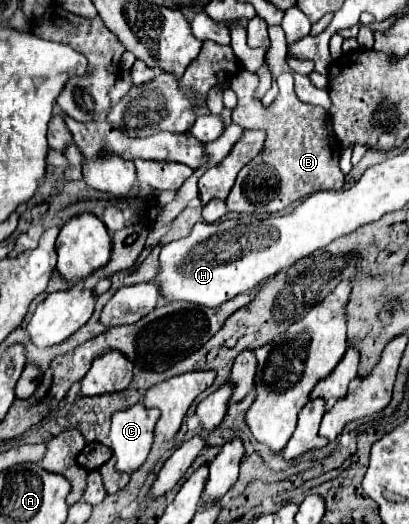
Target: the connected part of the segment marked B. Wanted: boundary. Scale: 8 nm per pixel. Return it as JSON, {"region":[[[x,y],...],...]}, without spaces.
{"region":[[[239,71],[231,79],[231,87],[237,93],[237,107],[233,111],[233,121],[237,125],[241,125],[243,129],[265,129],[267,137],[265,137],[265,145],[263,145],[261,153],[239,171],[237,181],[227,197],[229,211],[233,211],[233,213],[277,213],[277,211],[283,211],[285,207],[289,207],[291,203],[295,203],[297,199],[309,197],[311,193],[343,189],[345,177],[339,169],[341,147],[335,141],[335,149],[333,149],[333,129],[331,129],[331,117],[327,115],[327,111],[323,111],[321,107],[305,105],[303,101],[297,99],[297,95],[293,91],[291,73],[283,73],[277,77],[279,95],[275,97],[275,101],[271,105],[263,105],[257,97],[253,97],[257,83],[259,83],[257,75],[249,73],[249,71]]]}

